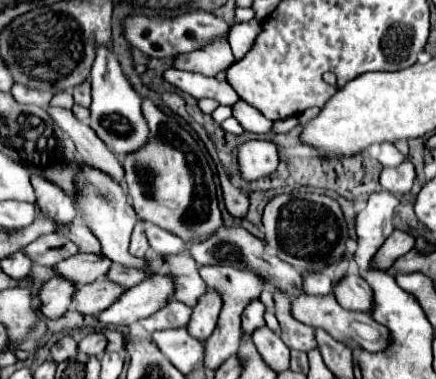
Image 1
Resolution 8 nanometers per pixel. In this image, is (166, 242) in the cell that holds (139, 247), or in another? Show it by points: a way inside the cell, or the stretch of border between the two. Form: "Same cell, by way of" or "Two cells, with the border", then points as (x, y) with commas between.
Two cells, with the border (140, 223), (141, 226), (144, 228), (145, 236), (148, 240), (148, 243), (150, 244), (151, 251)

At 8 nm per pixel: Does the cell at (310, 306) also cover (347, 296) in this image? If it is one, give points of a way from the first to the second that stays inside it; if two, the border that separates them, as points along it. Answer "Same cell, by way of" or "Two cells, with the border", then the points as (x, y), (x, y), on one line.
Two cells, with the border (332, 293), (335, 295), (337, 302), (343, 308), (346, 308), (348, 311), (371, 314)

